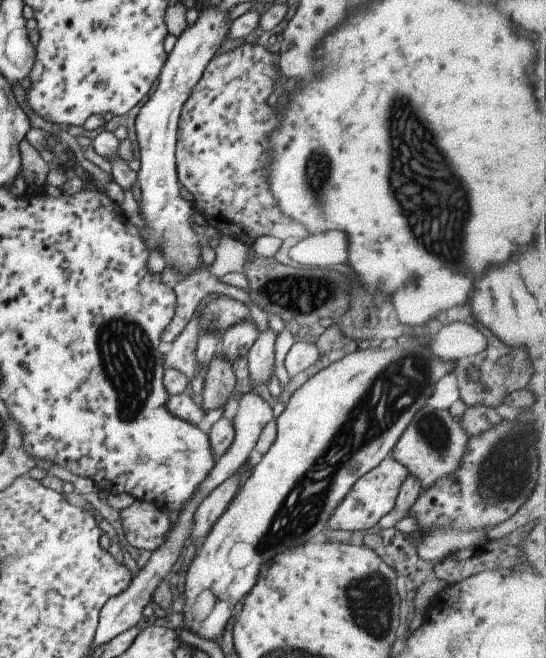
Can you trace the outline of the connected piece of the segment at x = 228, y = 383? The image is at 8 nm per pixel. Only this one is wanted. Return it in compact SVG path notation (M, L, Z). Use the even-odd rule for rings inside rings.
M214 354L204 380L204 391L201 396L201 406L204 410L214 410L224 406L236 390L236 375L232 362Z

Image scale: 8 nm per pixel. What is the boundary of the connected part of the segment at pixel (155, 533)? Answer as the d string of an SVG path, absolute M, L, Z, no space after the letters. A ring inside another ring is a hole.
M135 500L118 512L124 536L136 548L160 548L172 532L173 519L151 502Z

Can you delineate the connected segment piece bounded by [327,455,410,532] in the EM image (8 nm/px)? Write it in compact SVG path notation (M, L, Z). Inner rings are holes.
M391 455L386 456L376 468L372 468L354 482L354 486L350 488L350 492L346 494L346 498L338 504L338 508L332 512L332 516L328 518L328 527L332 530L352 530L358 532L372 530L376 524L393 511L399 496L400 488L404 484L404 480L408 478L410 471L398 460L394 460Z

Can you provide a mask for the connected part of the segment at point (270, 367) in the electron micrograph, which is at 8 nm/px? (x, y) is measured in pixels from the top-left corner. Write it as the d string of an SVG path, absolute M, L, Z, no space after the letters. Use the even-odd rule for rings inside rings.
M271 328L260 332L254 344L250 347L248 370L250 371L251 388L266 384L274 374L274 343L276 332Z

